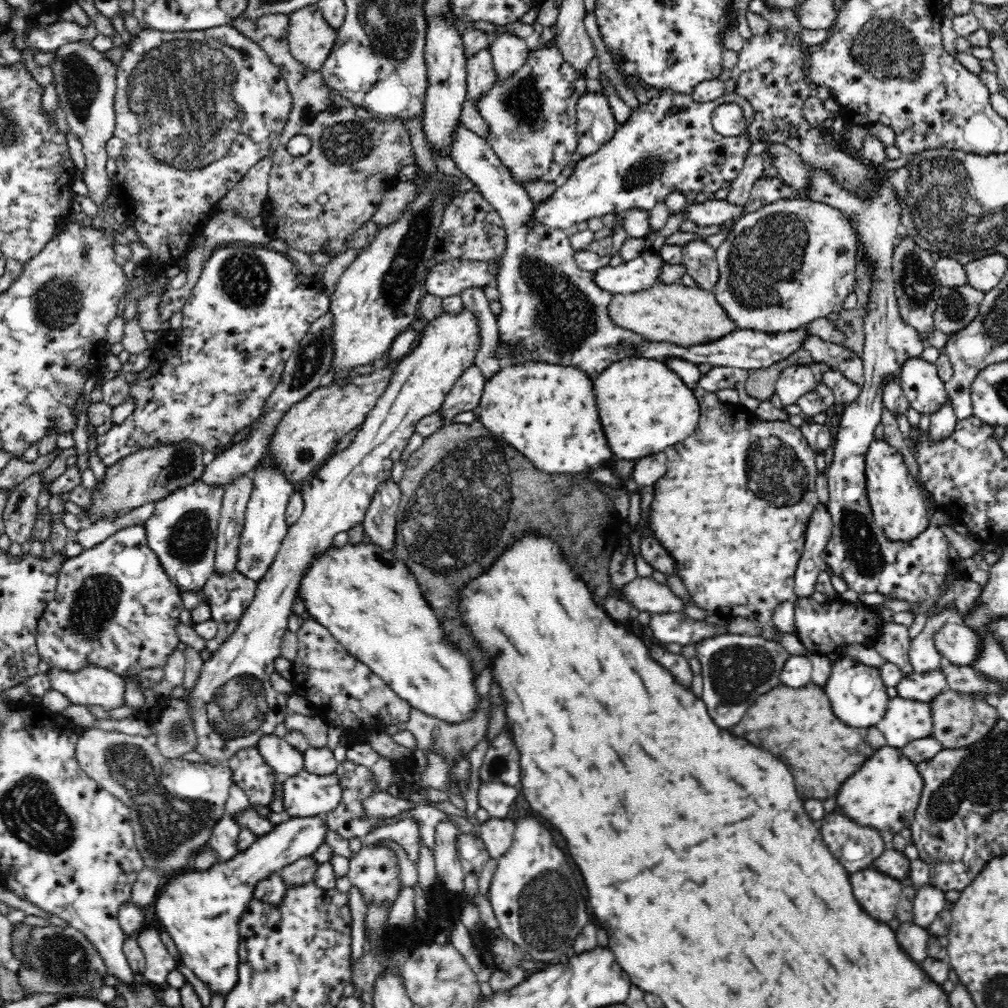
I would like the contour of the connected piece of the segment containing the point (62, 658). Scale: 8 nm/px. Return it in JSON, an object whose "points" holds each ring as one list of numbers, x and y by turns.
{"points":[[144,523,130,524,112,533,101,544,64,561,54,598,37,621,35,641,39,658,46,668,76,672,86,664,97,664,121,677,137,676,148,668,164,668,168,656,180,642,176,624,181,622,178,616,185,607,179,588,169,579,156,553,148,547]]}

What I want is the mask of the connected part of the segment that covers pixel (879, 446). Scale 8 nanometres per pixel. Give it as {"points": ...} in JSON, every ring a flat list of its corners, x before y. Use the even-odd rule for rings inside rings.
{"points":[[884,439,872,440,865,460,866,494,872,507,873,522,892,541,914,540,931,524,930,503,922,495,914,476,908,471,904,458]]}

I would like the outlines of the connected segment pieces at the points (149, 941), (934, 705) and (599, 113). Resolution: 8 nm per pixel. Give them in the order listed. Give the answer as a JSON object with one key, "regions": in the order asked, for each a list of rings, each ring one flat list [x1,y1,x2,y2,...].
{"regions":[[[154,924,146,926,136,938,145,954,145,967,141,974,150,984,163,985,167,976,177,968,174,957,169,954,167,946]],[[950,688,937,694,929,706,933,717,931,736,939,741,943,749,964,748,969,750,974,744,984,740,983,736,997,723,997,708,992,707,986,699]],[[586,91,576,107,578,142,576,152,587,157,610,142,617,128,617,120,609,100,601,92]]]}

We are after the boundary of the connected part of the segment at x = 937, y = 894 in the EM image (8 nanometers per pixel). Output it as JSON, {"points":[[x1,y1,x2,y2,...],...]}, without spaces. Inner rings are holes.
{"points":[[925,884,916,890,913,900,913,920,914,924,925,929,932,924,932,921,944,910,947,897,942,889]]}

